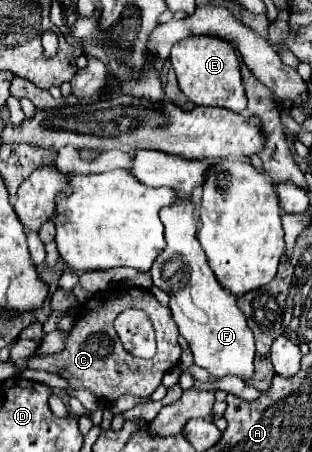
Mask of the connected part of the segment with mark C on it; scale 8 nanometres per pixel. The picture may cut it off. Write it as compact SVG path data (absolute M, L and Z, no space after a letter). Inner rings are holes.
M118 288L104 290L94 294L84 304L68 336L64 350L50 356L32 356L28 358L28 368L48 370L52 374L58 374L72 388L88 388L90 392L98 394L98 398L102 398L104 402L112 402L122 394L146 398L160 386L162 376L178 364L178 358L182 354L178 346L178 336L180 334L176 330L176 324L172 322L170 310L162 306L148 290L142 290L142 288L122 288L122 292ZM126 308L144 310L152 322L160 322L160 348L152 360L130 358L130 354L120 346L120 340L116 338L112 322Z

